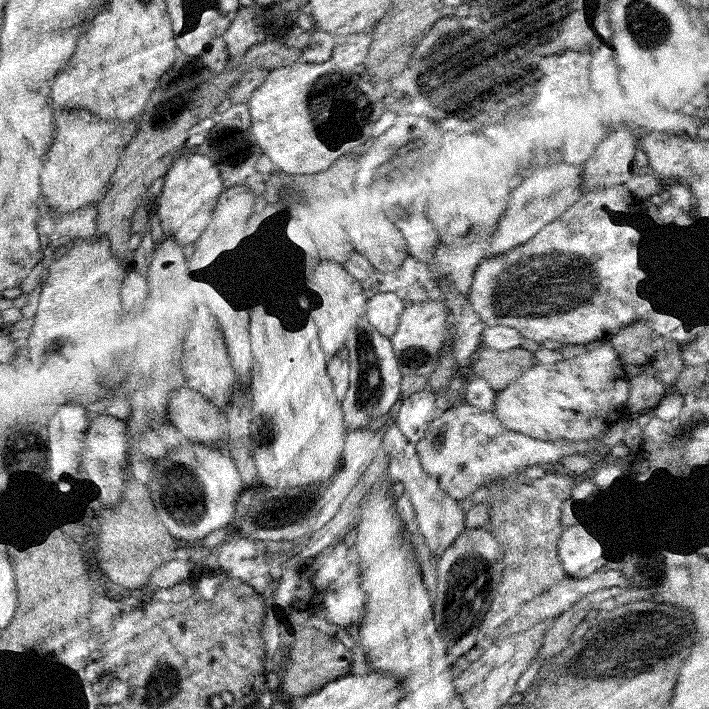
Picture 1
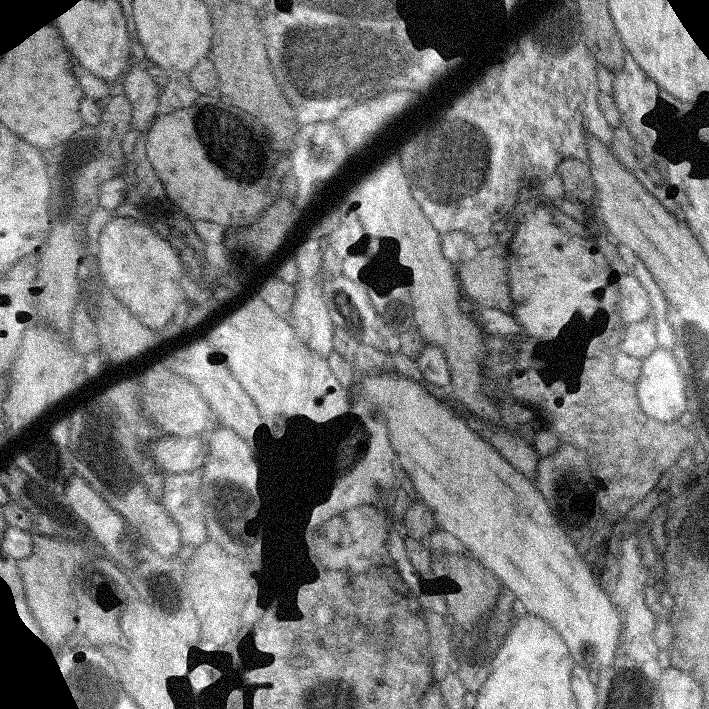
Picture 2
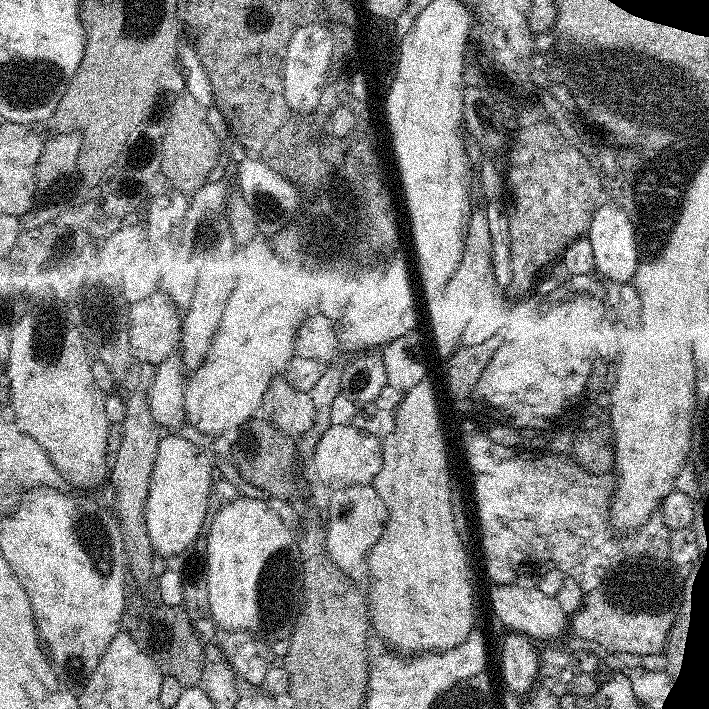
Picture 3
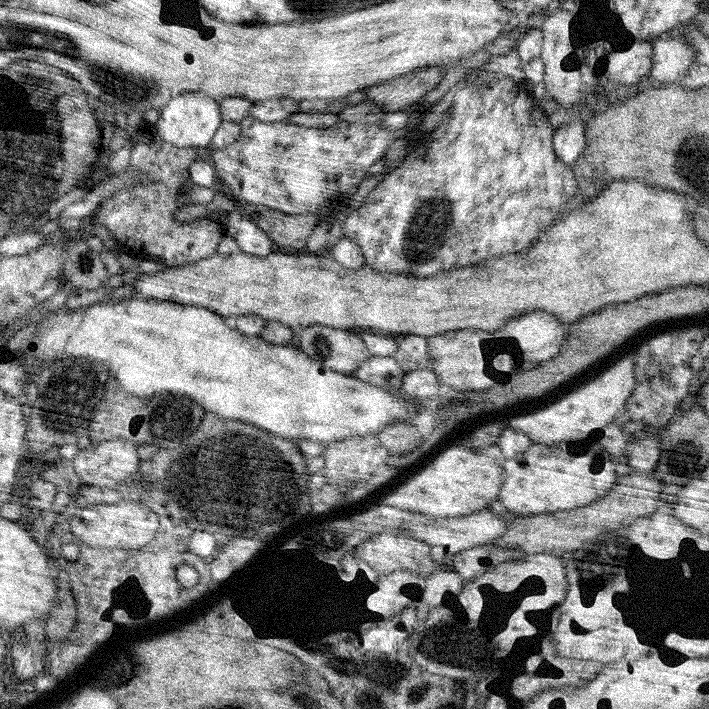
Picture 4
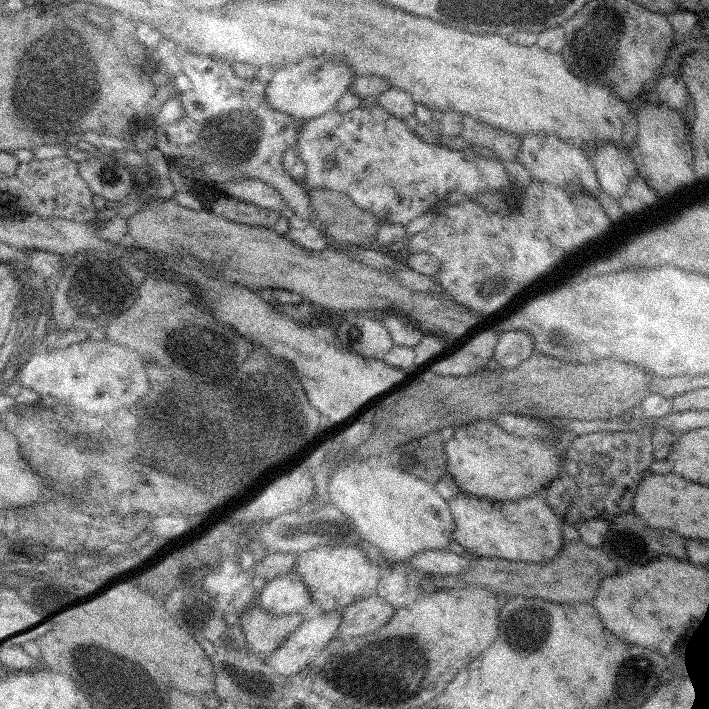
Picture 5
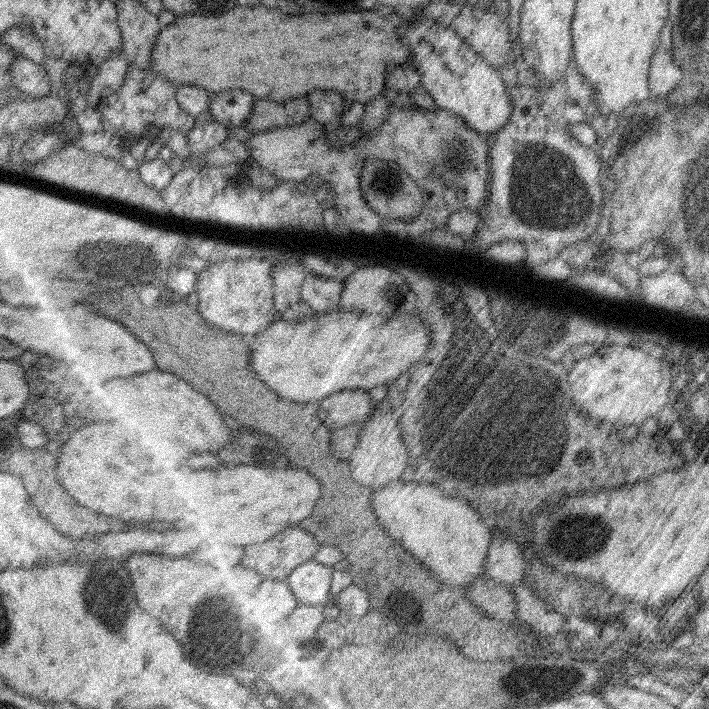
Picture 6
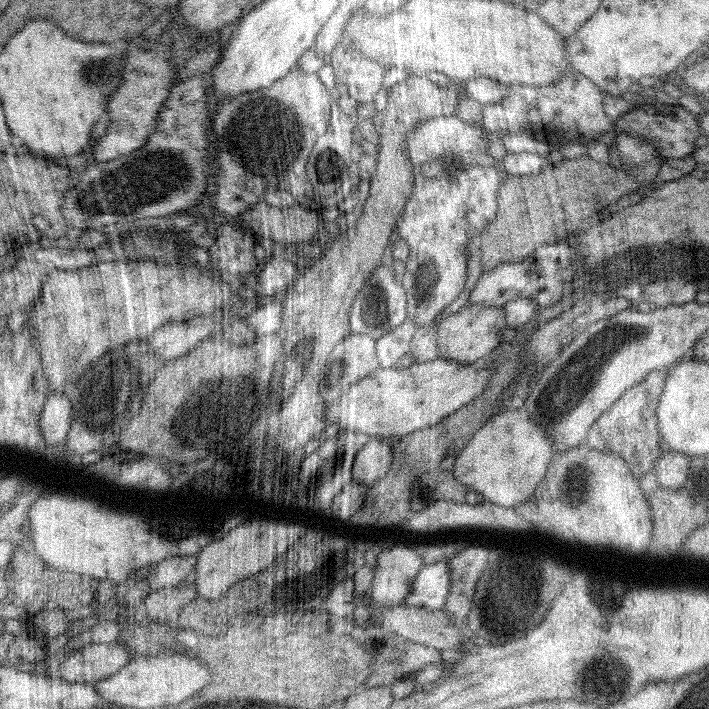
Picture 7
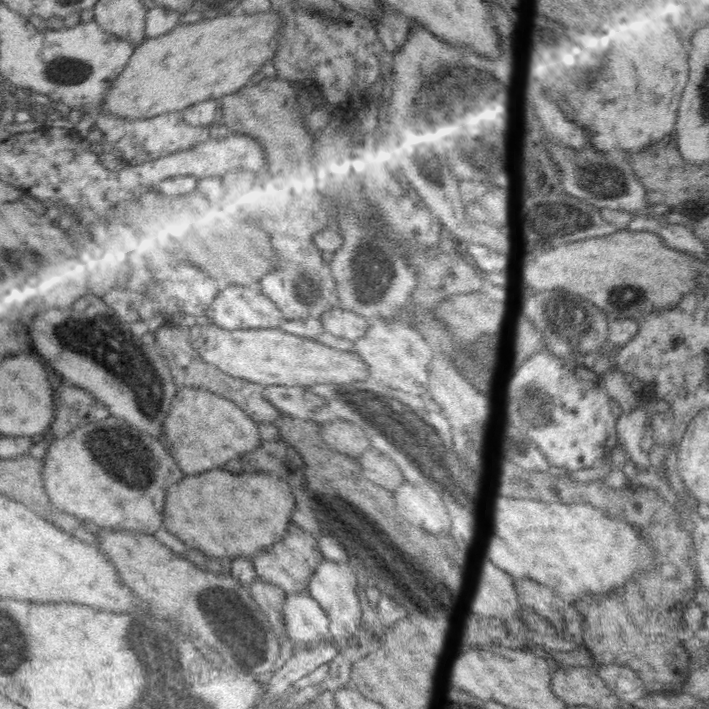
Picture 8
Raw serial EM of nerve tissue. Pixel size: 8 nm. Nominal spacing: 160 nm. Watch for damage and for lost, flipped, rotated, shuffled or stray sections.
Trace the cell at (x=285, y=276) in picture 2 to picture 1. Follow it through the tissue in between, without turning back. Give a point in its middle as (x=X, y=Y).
(x=330, y=239)

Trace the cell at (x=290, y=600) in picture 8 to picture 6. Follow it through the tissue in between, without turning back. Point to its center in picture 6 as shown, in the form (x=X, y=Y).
(x=275, y=601)

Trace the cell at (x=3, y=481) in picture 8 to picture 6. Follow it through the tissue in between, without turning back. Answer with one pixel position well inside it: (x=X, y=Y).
(x=40, y=469)

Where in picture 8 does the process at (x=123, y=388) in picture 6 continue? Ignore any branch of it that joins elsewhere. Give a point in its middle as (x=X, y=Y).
(x=203, y=431)

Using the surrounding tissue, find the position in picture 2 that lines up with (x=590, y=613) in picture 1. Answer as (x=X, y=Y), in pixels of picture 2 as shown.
(x=700, y=467)

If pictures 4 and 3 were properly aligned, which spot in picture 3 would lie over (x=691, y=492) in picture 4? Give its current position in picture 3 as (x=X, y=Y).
(x=133, y=642)

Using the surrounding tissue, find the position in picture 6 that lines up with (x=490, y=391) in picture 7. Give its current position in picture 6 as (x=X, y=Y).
(x=206, y=361)

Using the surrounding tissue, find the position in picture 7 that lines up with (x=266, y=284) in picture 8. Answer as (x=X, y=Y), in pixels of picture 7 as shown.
(x=455, y=301)

